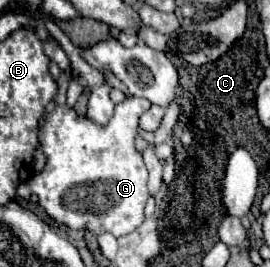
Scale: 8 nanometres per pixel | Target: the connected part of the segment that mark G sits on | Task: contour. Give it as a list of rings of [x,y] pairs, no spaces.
[[[127,98],[115,106],[115,114],[105,128],[77,116],[73,108],[57,106],[39,132],[47,164],[31,182],[18,186],[16,199],[29,200],[30,194],[37,194],[45,212],[73,230],[85,228],[95,234],[111,232],[115,236],[131,234],[145,220],[143,208],[149,196],[147,168],[135,150],[137,120],[149,106],[145,98]]]

